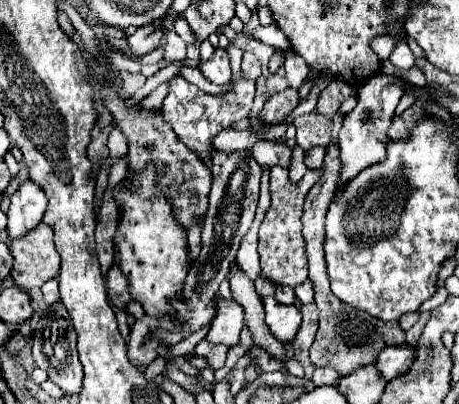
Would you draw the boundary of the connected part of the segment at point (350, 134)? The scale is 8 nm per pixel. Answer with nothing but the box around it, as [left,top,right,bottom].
[340,74,402,184]

